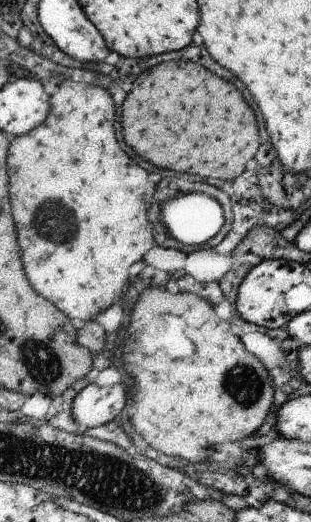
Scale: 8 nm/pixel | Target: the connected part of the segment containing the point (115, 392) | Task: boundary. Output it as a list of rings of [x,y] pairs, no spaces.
[[[91,383],[72,401],[71,417],[81,428],[97,428],[118,418],[125,406],[125,400],[125,384],[102,387]]]

